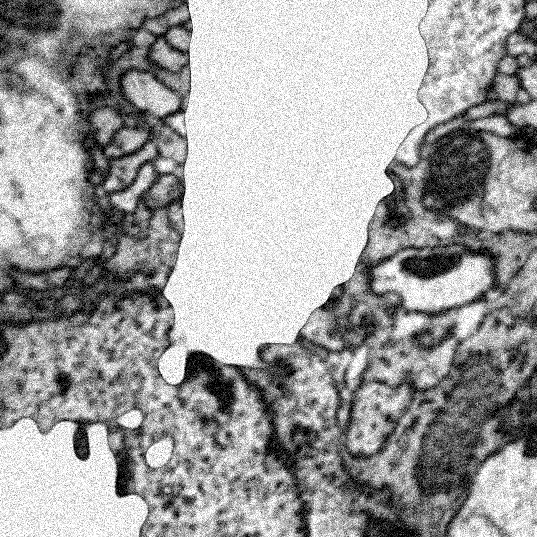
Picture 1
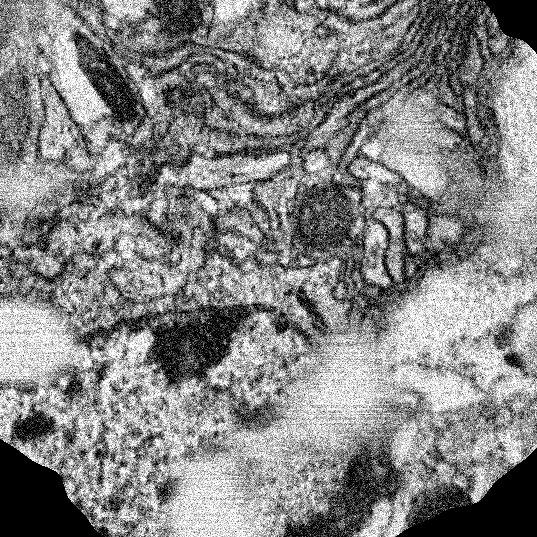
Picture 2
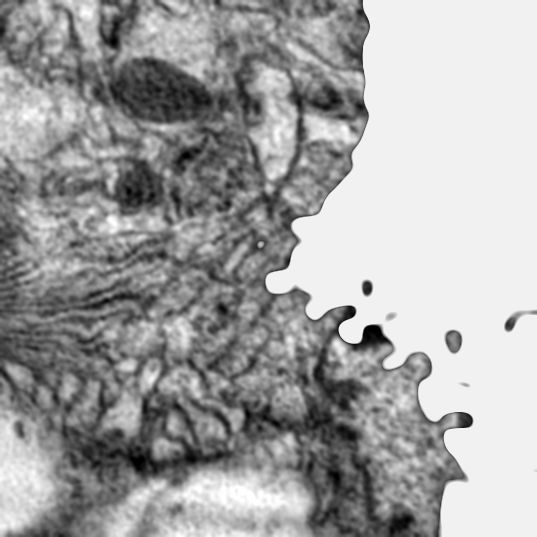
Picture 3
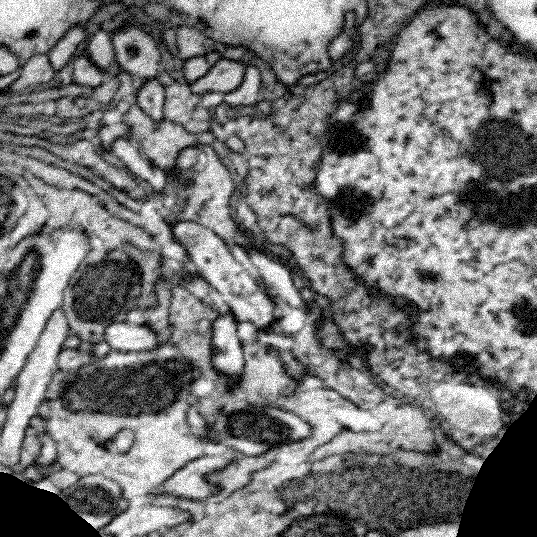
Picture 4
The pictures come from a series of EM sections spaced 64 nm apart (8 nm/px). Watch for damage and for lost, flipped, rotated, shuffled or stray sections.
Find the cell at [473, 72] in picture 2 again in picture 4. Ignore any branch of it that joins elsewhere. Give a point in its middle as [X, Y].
[37, 70]

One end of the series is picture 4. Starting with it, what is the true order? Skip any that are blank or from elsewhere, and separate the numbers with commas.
4, 3, 1, 2

